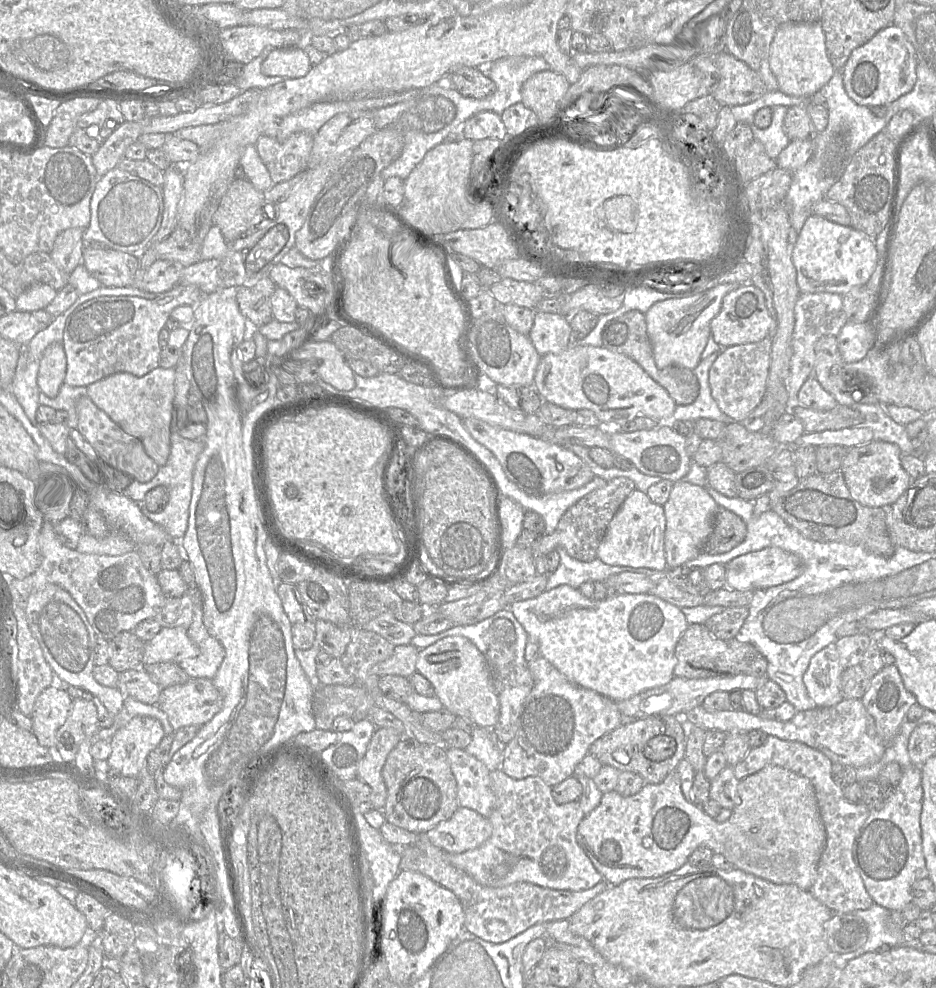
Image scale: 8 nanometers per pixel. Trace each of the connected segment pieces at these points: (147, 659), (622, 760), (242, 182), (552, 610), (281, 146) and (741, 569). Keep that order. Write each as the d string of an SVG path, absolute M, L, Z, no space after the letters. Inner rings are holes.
M183 627L162 628L161 631L144 645L142 666L170 662L179 664L187 658L197 657L198 646L189 638Z
M650 716L622 724L597 739L589 749L603 765L640 775L646 784L659 784L685 758L685 734L680 717Z
M236 177L213 215L213 225L220 229L227 243L233 242L263 220L264 202L263 192L258 191L246 177Z
M560 585L545 590L535 598L515 602L510 610L526 630L529 639L537 643L540 656L573 683L613 701L626 700L670 682L676 665L676 644L689 626L679 607L653 594L621 593L612 598L593 601L569 585Z
M296 132L284 142L262 134L255 147L274 184L288 181L308 167L314 135Z
M771 546L735 557L725 564L725 570L725 587L734 590L759 592L795 579L803 572L804 564L795 554Z

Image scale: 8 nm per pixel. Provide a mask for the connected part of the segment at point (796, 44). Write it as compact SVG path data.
M820 21L787 22L780 26L770 48L769 64L779 90L794 97L811 97L835 73L826 49L826 37Z

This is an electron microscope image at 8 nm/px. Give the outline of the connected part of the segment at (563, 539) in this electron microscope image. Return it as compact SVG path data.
M617 477L607 481L602 488L582 497L561 517L552 534L545 534L538 545L532 549L533 557L547 555L552 550L562 547L572 558L590 562L597 558L598 547L604 538L610 521L619 510L627 496L636 489L635 483L626 477Z

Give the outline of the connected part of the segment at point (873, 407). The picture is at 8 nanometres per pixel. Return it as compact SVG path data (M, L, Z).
M856 403L850 408L856 409L863 417L863 422L857 426L865 426L872 430L874 440L896 444L902 454L912 454L913 447L905 425L896 423L886 413L880 404Z

